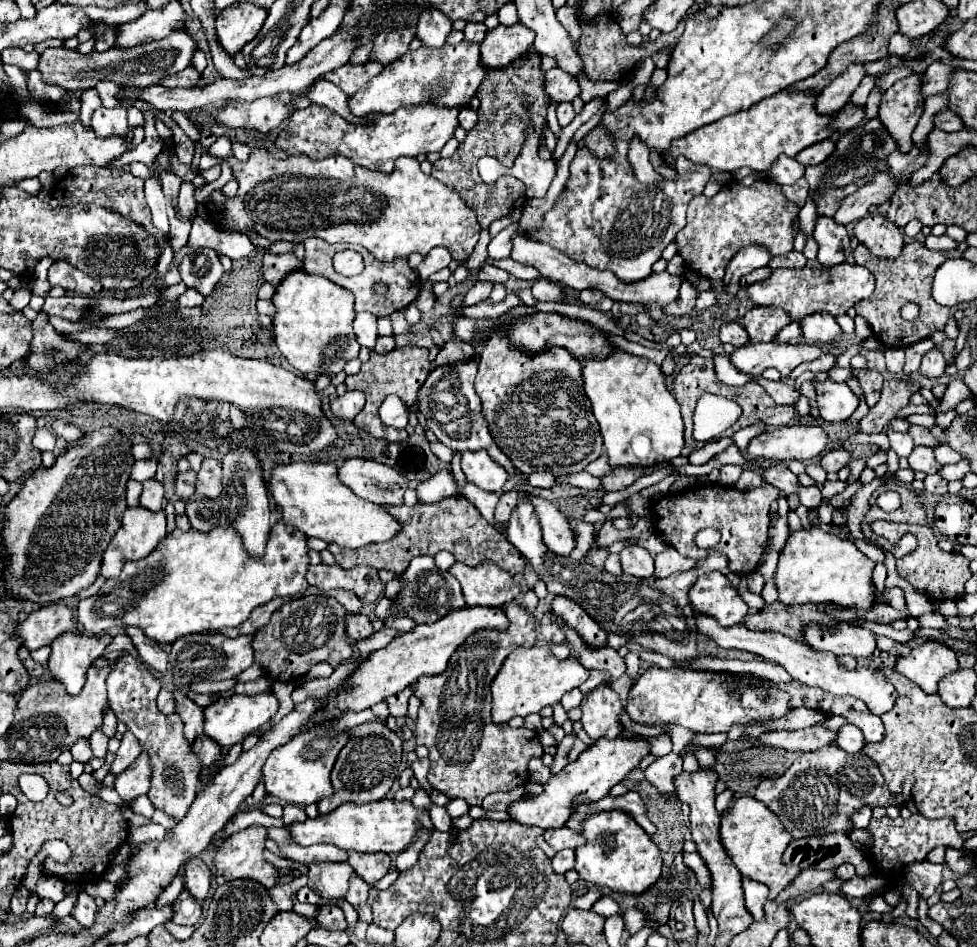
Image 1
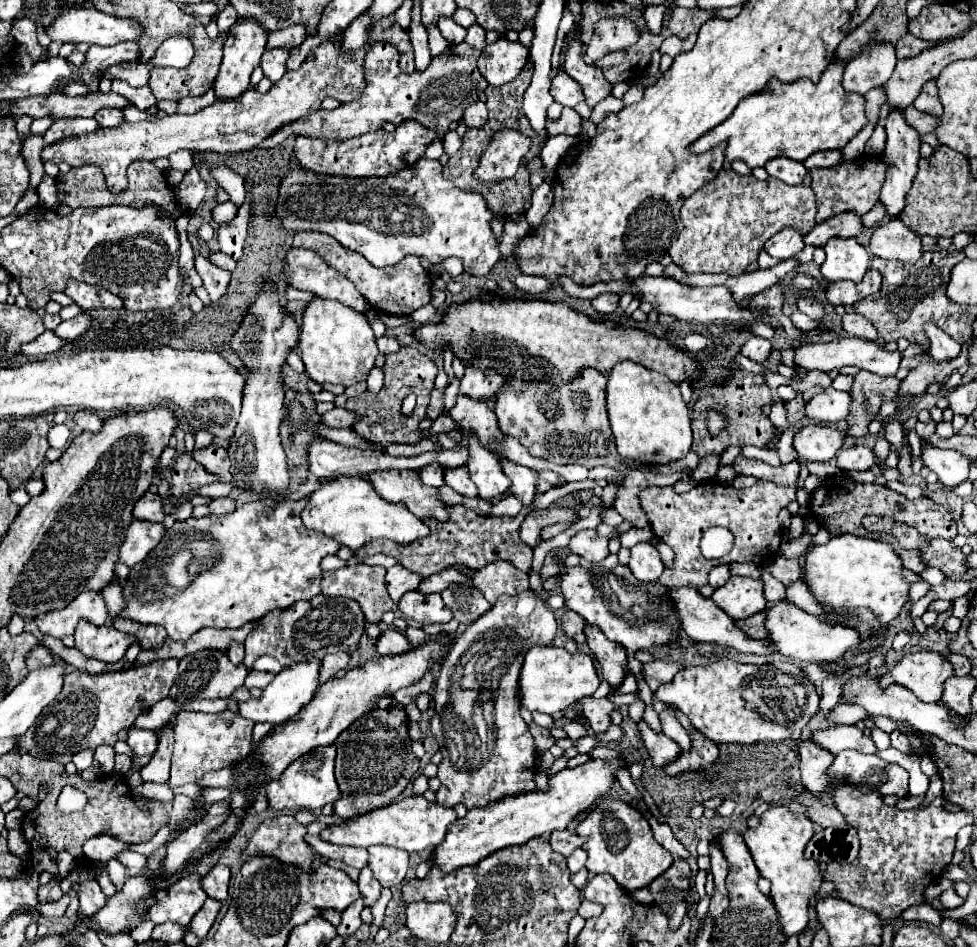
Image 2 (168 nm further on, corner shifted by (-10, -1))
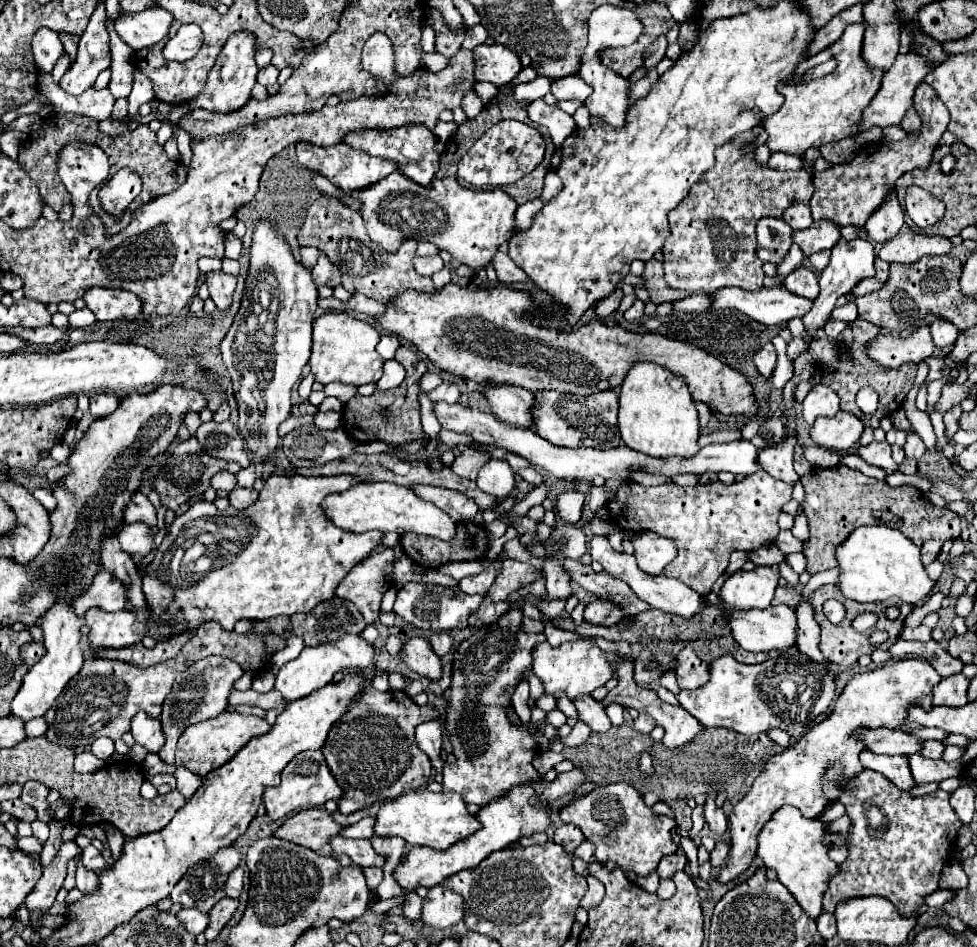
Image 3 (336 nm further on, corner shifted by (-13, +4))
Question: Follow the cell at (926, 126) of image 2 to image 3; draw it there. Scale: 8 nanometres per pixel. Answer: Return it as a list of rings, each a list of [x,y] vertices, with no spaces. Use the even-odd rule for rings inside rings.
[[[913,107],[905,113],[905,117],[903,117],[903,121],[901,121],[901,127],[903,127],[905,131],[909,131],[909,133],[919,131],[919,127],[921,127],[921,119],[919,119],[919,115],[917,115],[917,111],[915,111]]]

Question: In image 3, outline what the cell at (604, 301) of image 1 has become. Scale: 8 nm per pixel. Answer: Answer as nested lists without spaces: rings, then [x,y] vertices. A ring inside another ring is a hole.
[[[617,287],[607,299],[601,299],[601,301],[595,305],[595,311],[599,313],[599,317],[607,317],[607,315],[611,315],[611,313],[619,307],[621,297],[623,297],[623,291]]]

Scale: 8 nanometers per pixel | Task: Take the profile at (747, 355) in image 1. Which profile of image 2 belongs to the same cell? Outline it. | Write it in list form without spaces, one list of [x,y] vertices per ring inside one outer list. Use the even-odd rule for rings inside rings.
[[[842,336],[836,338],[832,342],[818,342],[818,344],[804,344],[800,348],[794,350],[794,362],[806,370],[834,370],[834,368],[842,368],[842,366],[856,366],[860,370],[868,370],[874,372],[878,376],[894,376],[898,366],[900,366],[902,354],[900,350],[888,352],[884,348],[884,344],[874,342],[874,340],[864,340],[864,338],[854,338],[854,336]]]

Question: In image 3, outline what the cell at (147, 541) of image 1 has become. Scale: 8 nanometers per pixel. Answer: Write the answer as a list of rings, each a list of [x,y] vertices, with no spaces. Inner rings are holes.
[[[135,521],[135,523],[123,525],[121,531],[117,533],[117,537],[119,537],[119,543],[121,543],[123,551],[127,551],[129,555],[147,557],[153,551],[155,533],[143,521]]]

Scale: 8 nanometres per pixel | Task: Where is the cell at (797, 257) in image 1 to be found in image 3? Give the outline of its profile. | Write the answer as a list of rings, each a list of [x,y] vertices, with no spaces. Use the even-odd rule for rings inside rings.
[[[647,267],[643,271],[643,277],[645,277],[645,285],[647,285],[647,291],[651,295],[651,301],[653,303],[665,303],[665,301],[675,301],[675,299],[685,299],[689,297],[691,293],[689,291],[683,291],[683,289],[673,289],[667,285],[665,281],[665,275],[661,273],[659,277],[649,277],[647,279]]]

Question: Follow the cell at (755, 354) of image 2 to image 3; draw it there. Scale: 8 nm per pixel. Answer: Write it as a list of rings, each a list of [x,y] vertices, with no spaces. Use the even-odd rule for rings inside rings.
[[[773,343],[763,345],[761,351],[755,353],[753,363],[755,363],[755,367],[759,369],[759,373],[761,373],[763,377],[771,377],[771,371],[773,371],[773,367],[775,367],[775,347],[773,347]]]

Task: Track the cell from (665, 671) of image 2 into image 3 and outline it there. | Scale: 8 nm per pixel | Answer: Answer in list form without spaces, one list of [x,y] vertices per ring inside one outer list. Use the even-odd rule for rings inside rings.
[[[685,647],[677,657],[677,669],[675,669],[675,675],[677,675],[677,683],[681,689],[695,689],[695,687],[701,687],[707,679],[709,679],[709,671],[707,671],[707,663],[701,661],[693,649]]]

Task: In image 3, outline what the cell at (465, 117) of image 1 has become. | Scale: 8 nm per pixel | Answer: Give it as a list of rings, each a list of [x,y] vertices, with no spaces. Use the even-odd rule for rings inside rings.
[[[471,91],[471,95],[465,95],[465,97],[463,97],[461,107],[463,107],[465,115],[467,115],[469,119],[473,119],[473,117],[477,117],[477,113],[483,109],[483,101],[477,97],[475,91]]]

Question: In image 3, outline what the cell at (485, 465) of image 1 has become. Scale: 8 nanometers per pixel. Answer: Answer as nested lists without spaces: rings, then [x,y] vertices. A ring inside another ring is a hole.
[[[489,459],[481,469],[477,477],[477,487],[489,495],[495,495],[497,499],[507,497],[513,489],[513,471],[507,461],[503,459]]]

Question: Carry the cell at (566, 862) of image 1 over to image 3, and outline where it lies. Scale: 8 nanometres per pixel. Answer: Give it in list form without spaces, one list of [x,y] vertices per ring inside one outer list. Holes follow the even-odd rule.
[[[583,841],[577,849],[575,849],[575,857],[579,857],[579,859],[583,859],[585,863],[591,863],[593,861],[593,851],[595,851],[595,847],[589,843],[589,841]]]

